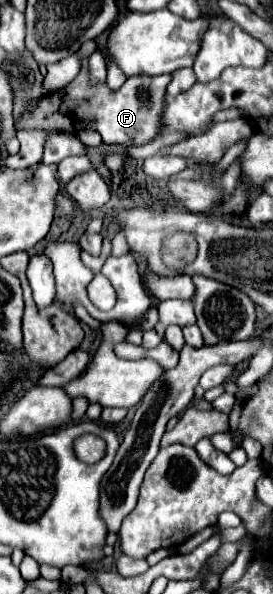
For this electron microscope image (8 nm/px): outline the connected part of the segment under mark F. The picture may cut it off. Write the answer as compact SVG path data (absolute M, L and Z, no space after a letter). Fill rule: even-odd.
M87 59L83 61L83 69L67 87L61 91L43 97L35 111L25 117L21 127L41 127L41 129L55 129L65 133L77 133L81 129L95 129L101 133L103 143L107 145L141 145L151 141L161 125L161 107L165 99L165 89L171 81L171 75L157 75L157 77L127 77L123 87L113 93L107 85L91 87L87 75ZM51 121L59 121L61 125L51 127Z

